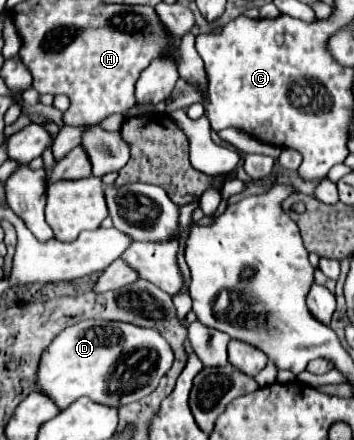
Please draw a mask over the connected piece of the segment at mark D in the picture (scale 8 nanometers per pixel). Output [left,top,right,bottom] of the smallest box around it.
[38,320,172,410]

